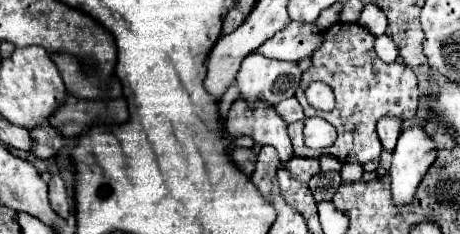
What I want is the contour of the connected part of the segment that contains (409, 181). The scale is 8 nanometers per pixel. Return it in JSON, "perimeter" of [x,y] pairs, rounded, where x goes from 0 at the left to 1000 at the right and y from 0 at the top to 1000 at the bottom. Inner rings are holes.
{"perimeter":[[[889,543],[867,577],[854,645],[854,697],[846,722],[850,842],[863,885],[885,876],[907,816],[924,722],[946,688],[941,603],[915,543]]]}

